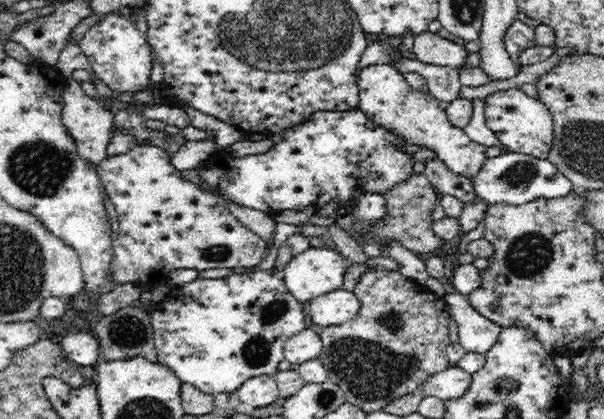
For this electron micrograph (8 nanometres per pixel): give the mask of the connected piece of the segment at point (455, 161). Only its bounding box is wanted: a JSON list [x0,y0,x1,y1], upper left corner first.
[358,65,487,178]

